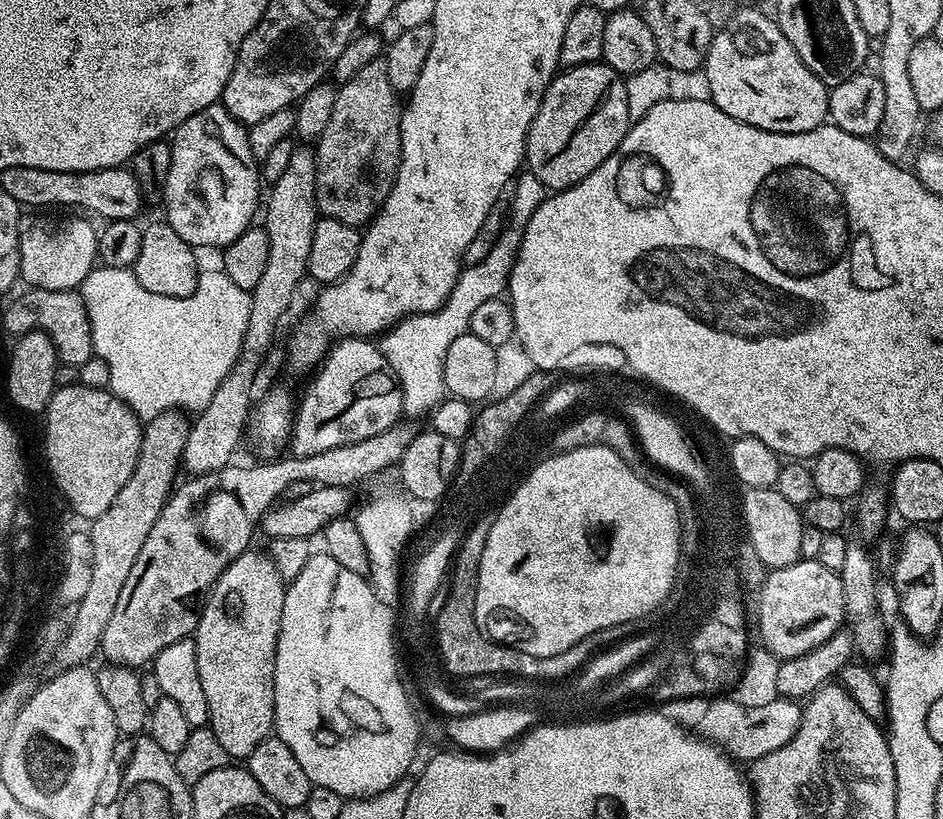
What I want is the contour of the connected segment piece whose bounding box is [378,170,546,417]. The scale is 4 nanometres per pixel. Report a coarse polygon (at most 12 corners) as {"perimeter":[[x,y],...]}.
{"perimeter":[[515,177],[504,228],[460,269],[446,302],[379,337],[403,415],[445,399],[446,350],[482,302],[503,297],[546,189]]}

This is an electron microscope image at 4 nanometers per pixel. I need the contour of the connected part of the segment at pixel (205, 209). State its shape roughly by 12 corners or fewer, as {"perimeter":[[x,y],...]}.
{"perimeter":[[214,102],[171,133],[162,201],[193,249],[253,223],[262,172]]}

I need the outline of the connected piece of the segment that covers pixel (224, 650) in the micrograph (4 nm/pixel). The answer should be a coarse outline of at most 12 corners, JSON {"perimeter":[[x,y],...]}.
{"perimeter":[[249,550],[194,639],[207,727],[248,757],[276,722],[285,587]]}

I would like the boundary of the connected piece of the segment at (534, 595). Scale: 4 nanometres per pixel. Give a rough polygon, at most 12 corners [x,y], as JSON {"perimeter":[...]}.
{"perimeter":[[563,452],[483,533],[476,625],[538,658],[655,613],[674,502]]}

